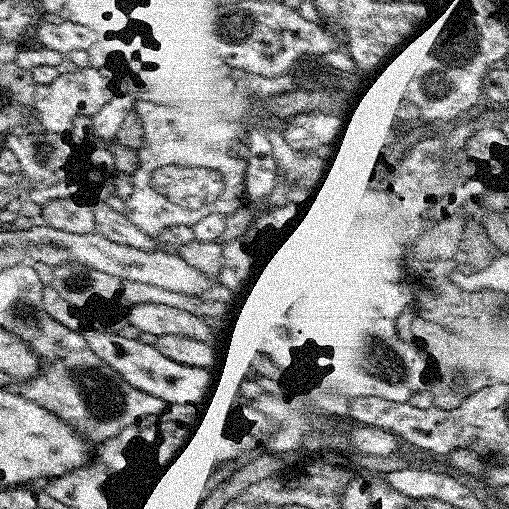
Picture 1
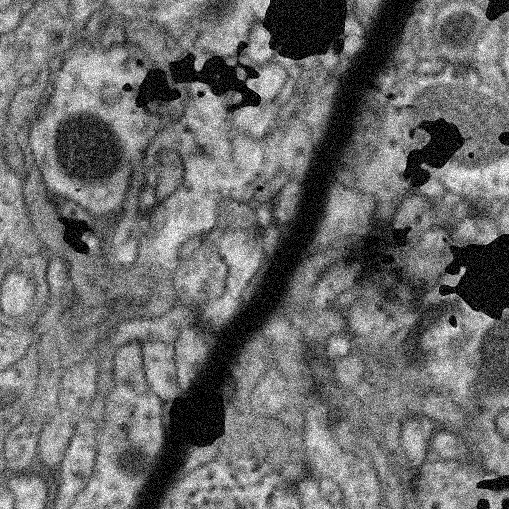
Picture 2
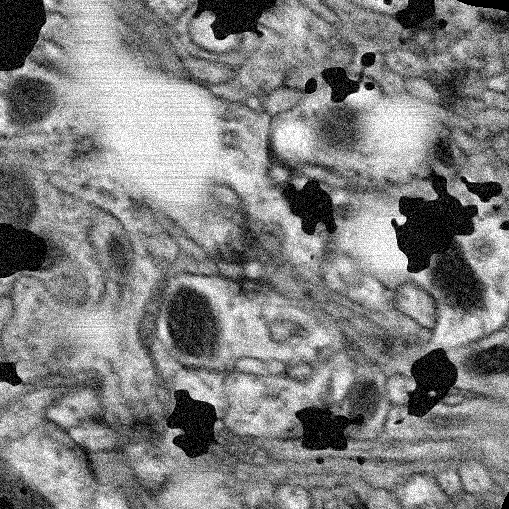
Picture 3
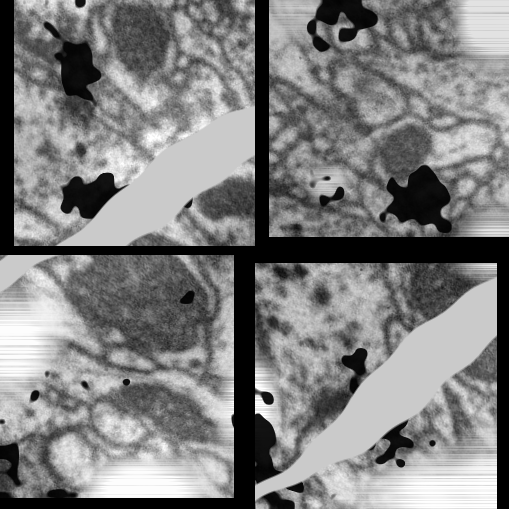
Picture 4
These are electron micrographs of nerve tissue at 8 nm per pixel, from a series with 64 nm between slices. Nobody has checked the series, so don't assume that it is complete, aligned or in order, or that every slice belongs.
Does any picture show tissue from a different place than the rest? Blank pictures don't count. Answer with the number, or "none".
4

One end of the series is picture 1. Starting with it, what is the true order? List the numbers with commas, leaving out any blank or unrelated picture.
1, 3, 2

